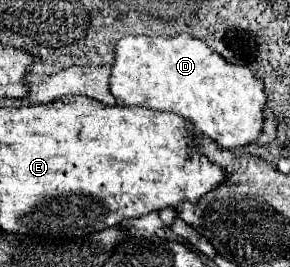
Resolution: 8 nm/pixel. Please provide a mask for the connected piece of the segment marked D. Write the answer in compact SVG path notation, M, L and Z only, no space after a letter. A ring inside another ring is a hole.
M179 34L173 38L163 36L123 36L115 46L115 64L111 66L109 90L117 102L125 106L145 106L153 110L173 112L189 120L197 132L215 140L221 148L235 150L249 142L259 140L265 92L263 82L251 76L245 66L233 66L225 62L217 52L213 52L205 42L191 38L189 34Z

